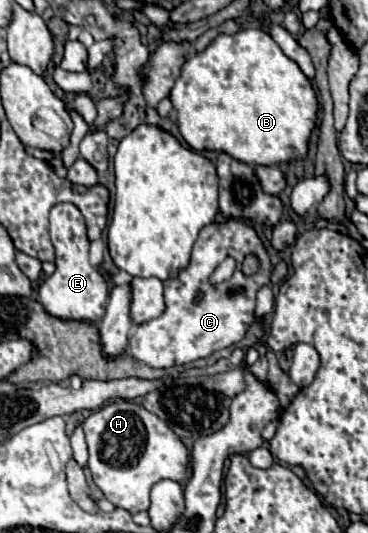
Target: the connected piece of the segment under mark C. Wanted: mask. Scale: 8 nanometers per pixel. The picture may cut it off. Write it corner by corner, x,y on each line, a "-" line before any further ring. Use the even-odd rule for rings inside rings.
231,218
205,226
193,244
189,266
177,278
165,282
165,312
159,318
131,328
127,354
151,368
171,368
197,358
207,358
209,354
239,342
245,336
247,326
251,326
255,320
255,298
259,288
269,284
269,278
271,258
253,226
-
251,252
259,256
261,272
255,276
245,276
241,264
-
227,256
233,256
237,262
235,274
221,284
211,284
209,276
-
199,292
203,296
199,302
195,302

